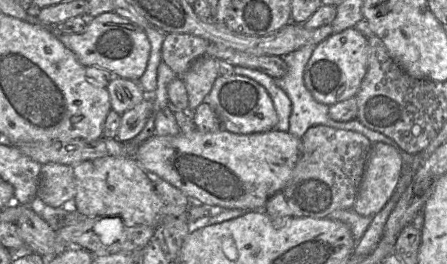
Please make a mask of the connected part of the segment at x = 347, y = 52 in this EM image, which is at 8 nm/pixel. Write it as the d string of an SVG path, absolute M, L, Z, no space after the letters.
M354 27L334 33L316 45L304 71L304 83L319 103L331 106L351 97L359 90L368 69L368 38Z

